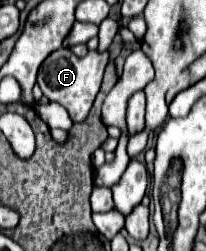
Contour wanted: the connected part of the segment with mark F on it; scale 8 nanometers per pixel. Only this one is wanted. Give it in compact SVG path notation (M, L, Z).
M59 48L43 60L39 74L37 74L37 84L51 102L59 102L69 112L73 122L83 122L99 92L107 60L109 60L107 52L99 54L97 50L93 50L85 58L77 58L77 56L73 56L73 52L69 48Z

